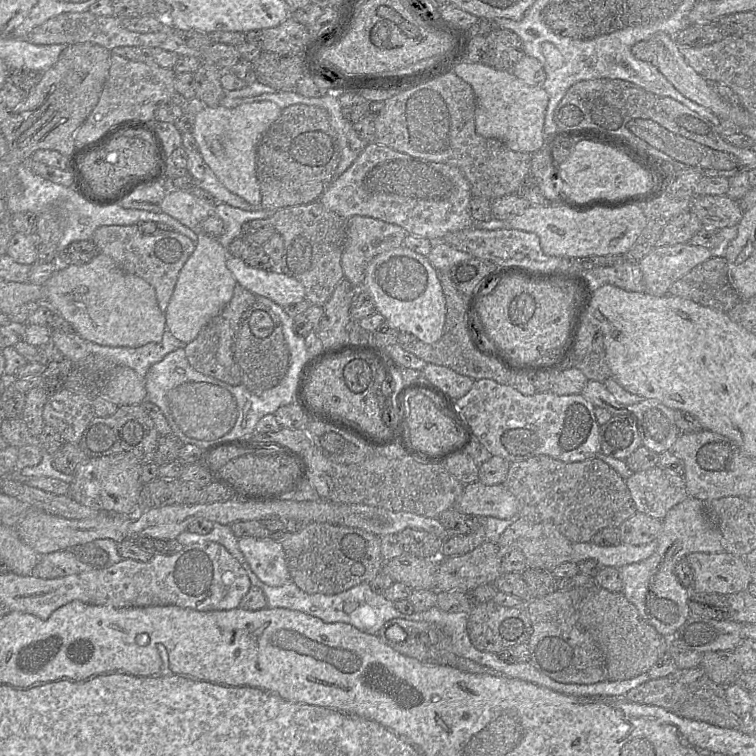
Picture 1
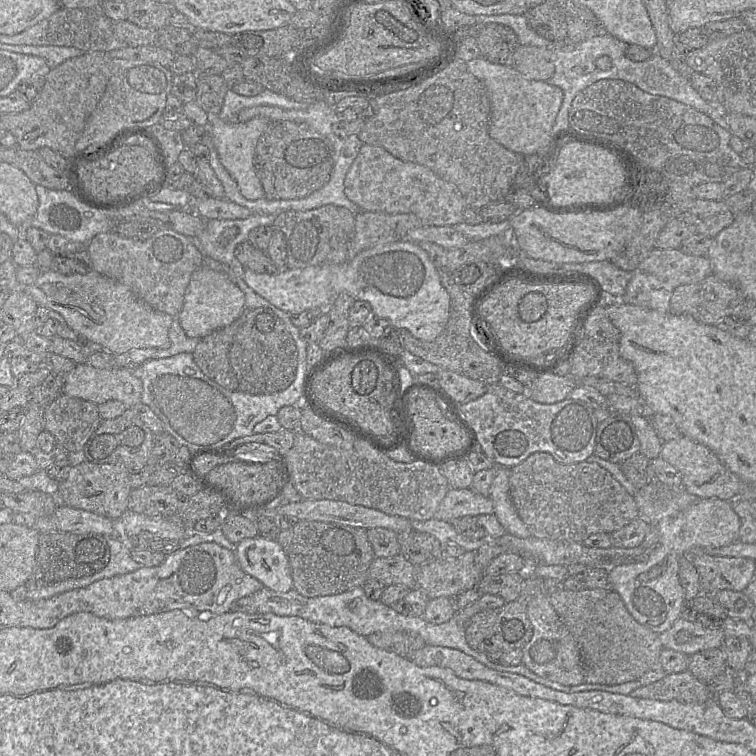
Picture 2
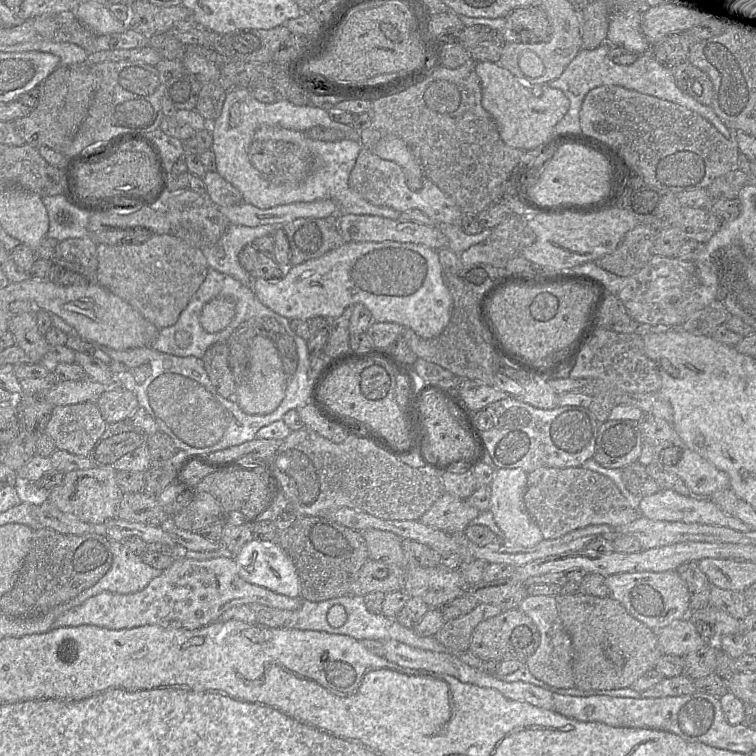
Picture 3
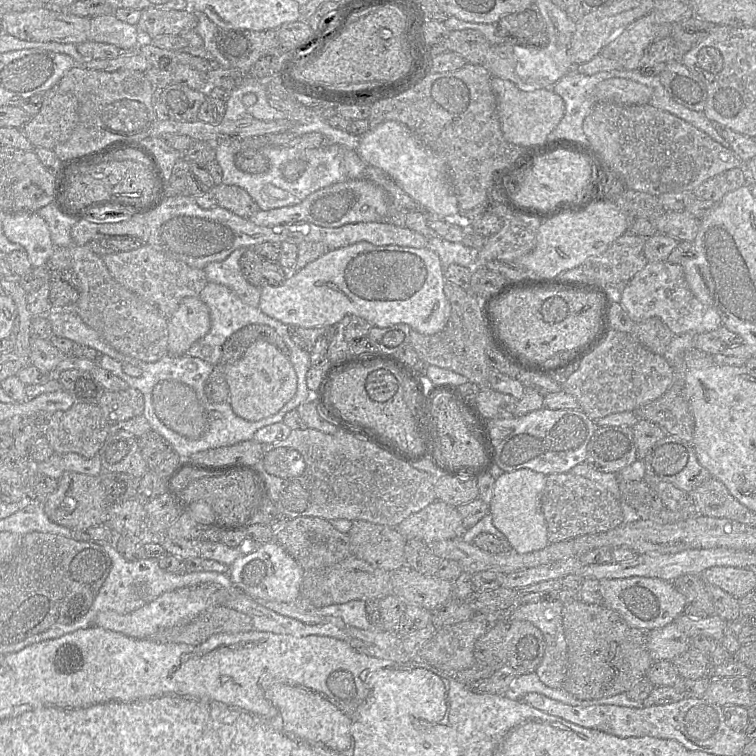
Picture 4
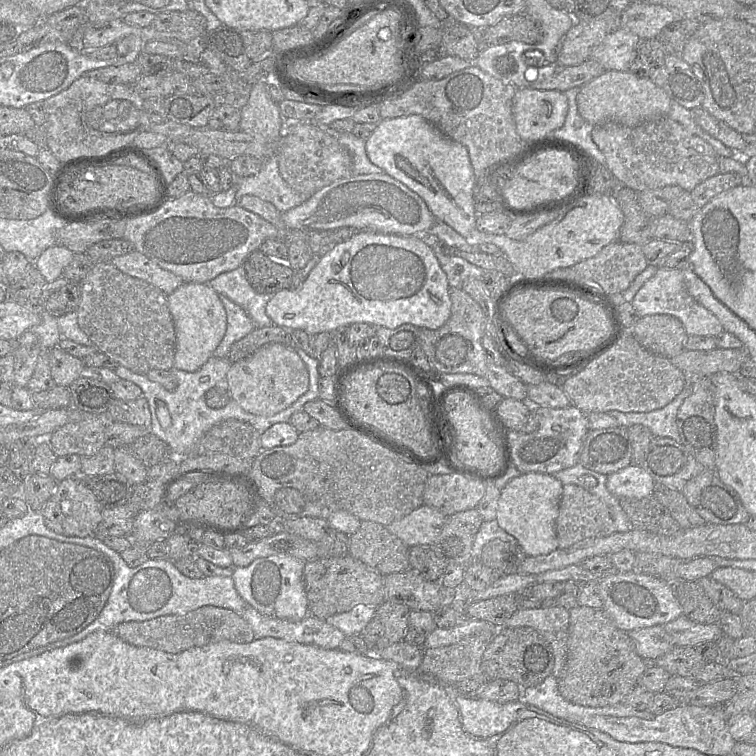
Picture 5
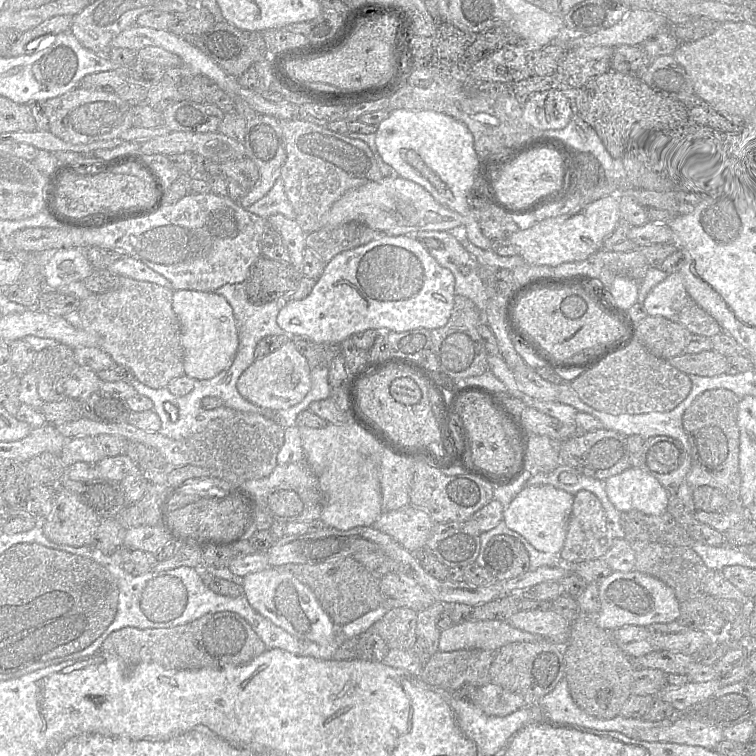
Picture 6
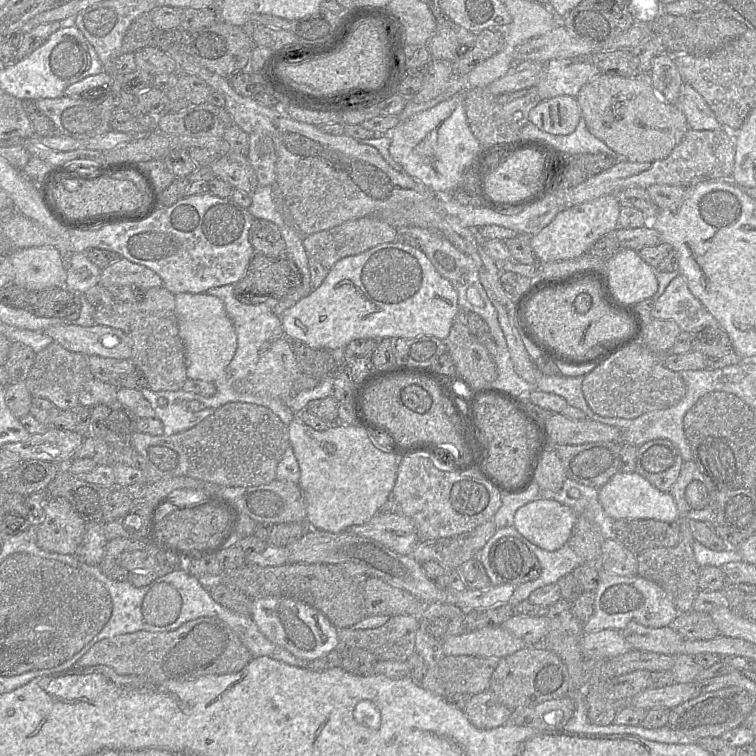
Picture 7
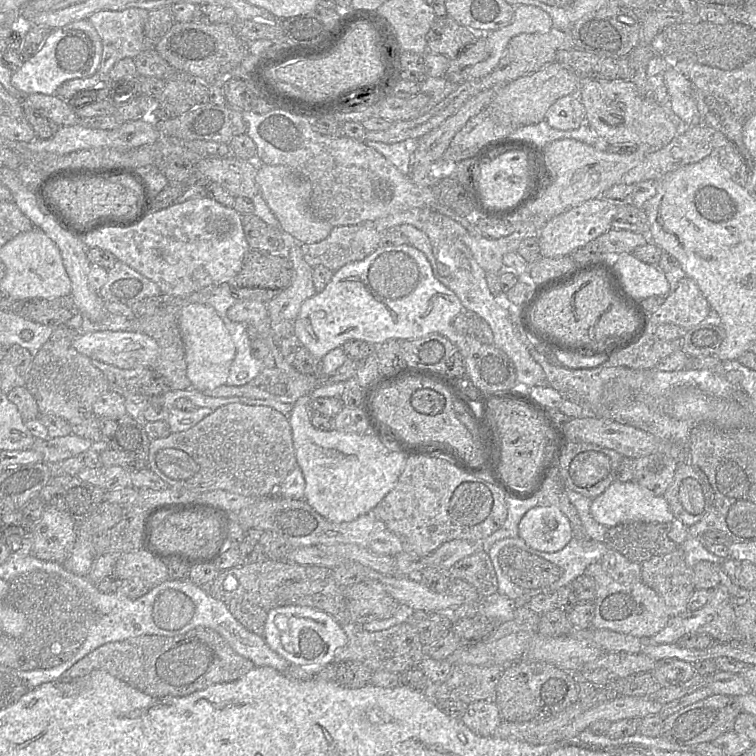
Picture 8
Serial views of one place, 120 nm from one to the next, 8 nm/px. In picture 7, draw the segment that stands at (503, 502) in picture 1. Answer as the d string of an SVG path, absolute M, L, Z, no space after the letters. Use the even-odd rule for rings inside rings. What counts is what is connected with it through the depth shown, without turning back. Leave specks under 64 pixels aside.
M380 511L367 523L351 526L343 532L373 539L401 555L410 555L419 543L413 521L388 511Z

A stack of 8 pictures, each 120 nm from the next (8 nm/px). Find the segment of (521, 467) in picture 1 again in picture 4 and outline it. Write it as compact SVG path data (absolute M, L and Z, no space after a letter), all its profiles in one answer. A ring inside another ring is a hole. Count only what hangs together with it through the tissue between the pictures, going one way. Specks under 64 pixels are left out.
M570 472L546 476L541 509L547 523L549 543L607 532L624 523L620 502L601 484Z

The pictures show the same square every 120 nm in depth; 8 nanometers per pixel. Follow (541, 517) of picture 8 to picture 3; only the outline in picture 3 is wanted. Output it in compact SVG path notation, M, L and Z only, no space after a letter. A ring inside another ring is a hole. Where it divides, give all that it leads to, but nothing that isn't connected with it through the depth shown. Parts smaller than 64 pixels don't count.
M499 468L493 472L493 480L490 484L491 499L489 510L494 520L504 535L504 541L512 546L532 547L544 538L539 526L528 513L524 494L527 487L528 473L521 468Z

